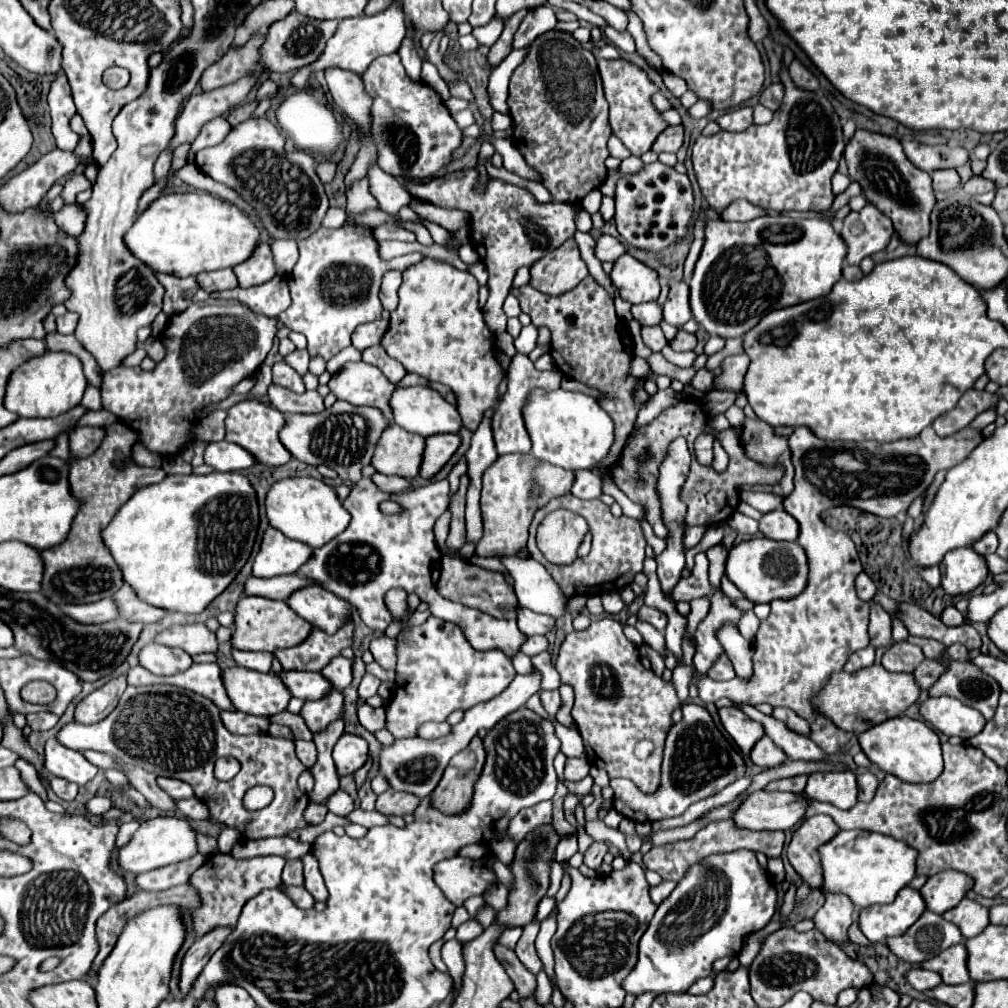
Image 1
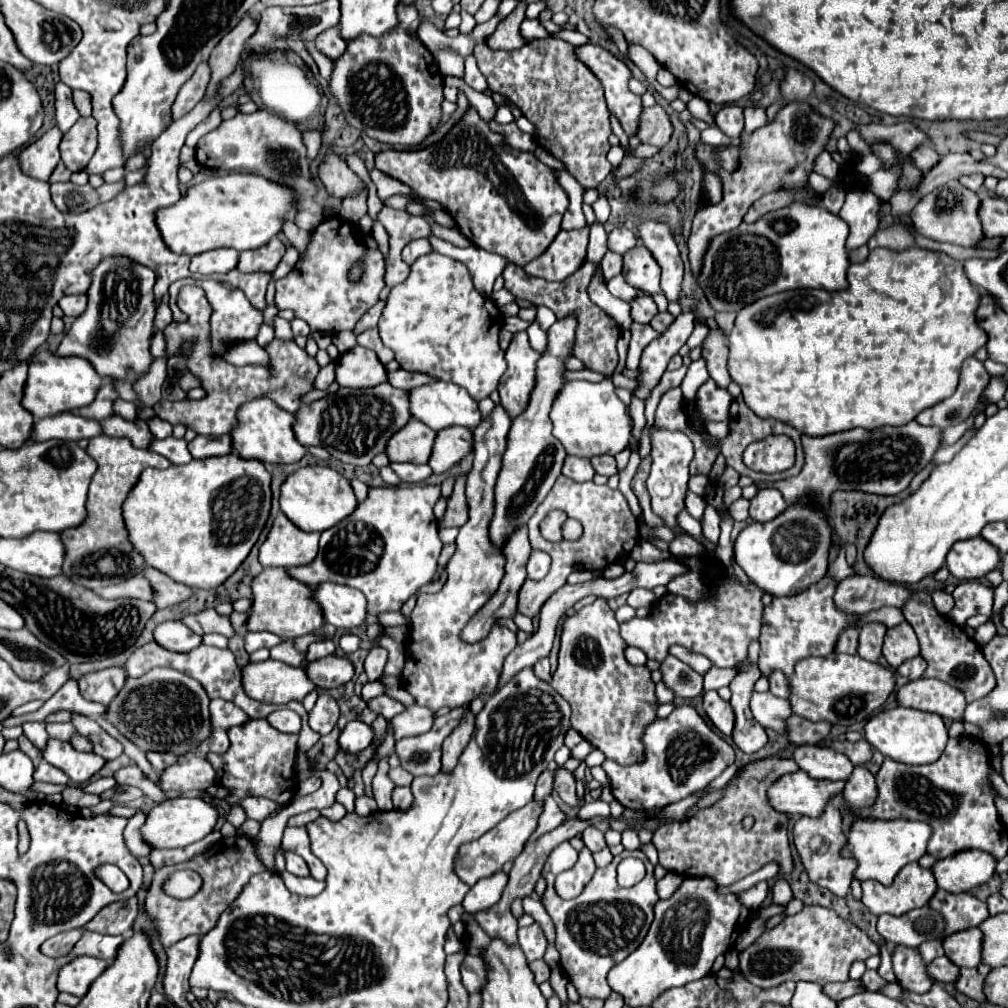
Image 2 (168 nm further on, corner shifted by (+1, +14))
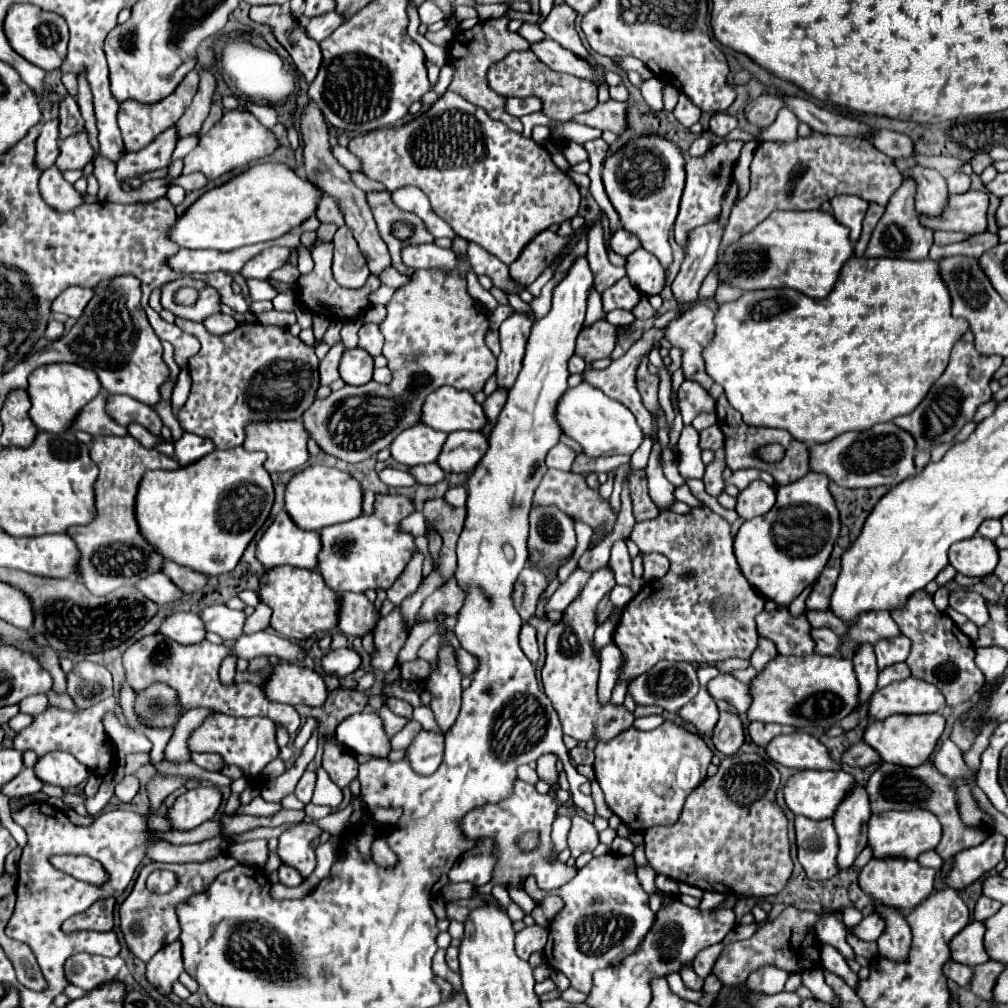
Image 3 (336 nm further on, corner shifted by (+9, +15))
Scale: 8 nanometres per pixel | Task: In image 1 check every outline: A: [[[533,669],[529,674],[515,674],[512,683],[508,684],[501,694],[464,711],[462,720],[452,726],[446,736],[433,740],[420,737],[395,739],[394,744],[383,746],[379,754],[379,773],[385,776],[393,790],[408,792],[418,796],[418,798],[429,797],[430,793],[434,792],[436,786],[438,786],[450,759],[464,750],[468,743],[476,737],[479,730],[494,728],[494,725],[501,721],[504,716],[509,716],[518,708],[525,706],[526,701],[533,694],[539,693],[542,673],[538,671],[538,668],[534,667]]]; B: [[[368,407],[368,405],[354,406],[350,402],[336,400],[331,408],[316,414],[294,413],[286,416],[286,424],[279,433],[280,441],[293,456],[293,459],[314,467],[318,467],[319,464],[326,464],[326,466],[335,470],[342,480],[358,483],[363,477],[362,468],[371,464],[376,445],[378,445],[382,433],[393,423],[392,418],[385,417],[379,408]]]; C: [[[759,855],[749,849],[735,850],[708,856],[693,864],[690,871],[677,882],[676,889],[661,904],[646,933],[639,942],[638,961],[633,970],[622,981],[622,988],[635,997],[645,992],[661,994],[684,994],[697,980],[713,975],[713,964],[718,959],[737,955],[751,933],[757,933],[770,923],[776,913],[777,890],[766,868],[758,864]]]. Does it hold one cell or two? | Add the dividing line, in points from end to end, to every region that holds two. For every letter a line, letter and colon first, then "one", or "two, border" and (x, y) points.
A: one
B: one
C: one

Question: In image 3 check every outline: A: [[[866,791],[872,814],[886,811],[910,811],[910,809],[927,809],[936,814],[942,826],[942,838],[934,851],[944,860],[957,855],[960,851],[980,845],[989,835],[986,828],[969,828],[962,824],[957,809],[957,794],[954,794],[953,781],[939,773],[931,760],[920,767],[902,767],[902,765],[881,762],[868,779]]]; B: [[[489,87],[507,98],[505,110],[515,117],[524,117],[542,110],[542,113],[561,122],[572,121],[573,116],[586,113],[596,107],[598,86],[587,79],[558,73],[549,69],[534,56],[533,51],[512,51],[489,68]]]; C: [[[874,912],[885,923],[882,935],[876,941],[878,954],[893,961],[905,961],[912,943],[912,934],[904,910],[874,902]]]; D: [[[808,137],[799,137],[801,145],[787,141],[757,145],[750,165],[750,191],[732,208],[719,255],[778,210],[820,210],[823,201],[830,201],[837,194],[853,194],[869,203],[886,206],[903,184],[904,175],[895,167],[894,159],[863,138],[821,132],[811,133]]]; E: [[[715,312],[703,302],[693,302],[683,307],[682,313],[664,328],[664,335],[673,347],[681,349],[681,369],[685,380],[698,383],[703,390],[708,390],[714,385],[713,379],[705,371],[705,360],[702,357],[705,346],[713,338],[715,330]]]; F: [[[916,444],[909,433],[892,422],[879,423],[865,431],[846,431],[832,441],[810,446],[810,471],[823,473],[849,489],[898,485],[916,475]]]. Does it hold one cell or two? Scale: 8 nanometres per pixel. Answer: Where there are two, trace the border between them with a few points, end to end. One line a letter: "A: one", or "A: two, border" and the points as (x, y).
A: one
B: two, border (507, 98), (524, 98), (536, 95), (541, 100), (542, 109)
C: one
D: one
E: one
F: one

